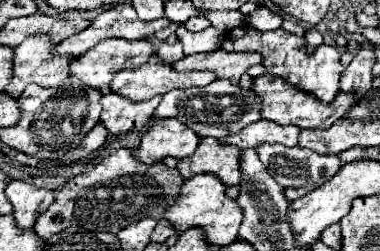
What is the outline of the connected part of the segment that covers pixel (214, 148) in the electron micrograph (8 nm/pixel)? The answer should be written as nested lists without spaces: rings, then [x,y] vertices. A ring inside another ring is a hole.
[[[202,137],[194,155],[178,161],[176,169],[184,179],[190,179],[198,173],[214,173],[226,185],[240,183],[240,159],[242,151],[220,143],[216,137]]]

